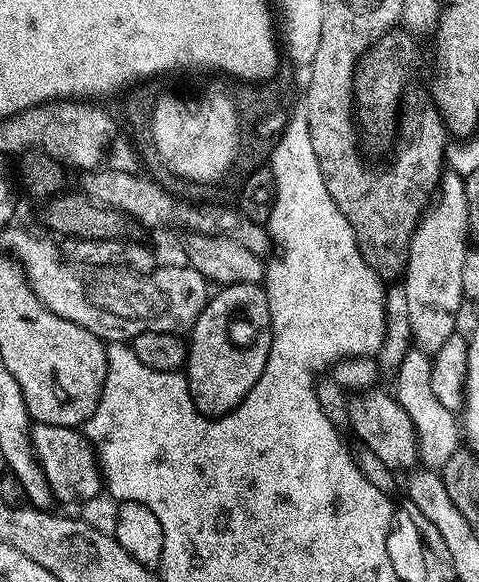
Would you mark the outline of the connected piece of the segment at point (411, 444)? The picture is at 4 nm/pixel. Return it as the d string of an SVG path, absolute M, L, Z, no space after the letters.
M370 389L348 396L350 409L348 430L354 431L361 438L360 446L371 449L371 453L375 453L375 457L379 457L379 461L383 461L383 465L387 465L390 471L400 473L406 470L405 472L408 472L416 468L419 463L415 425L407 409L399 405L396 394L389 392L388 395L381 390Z

